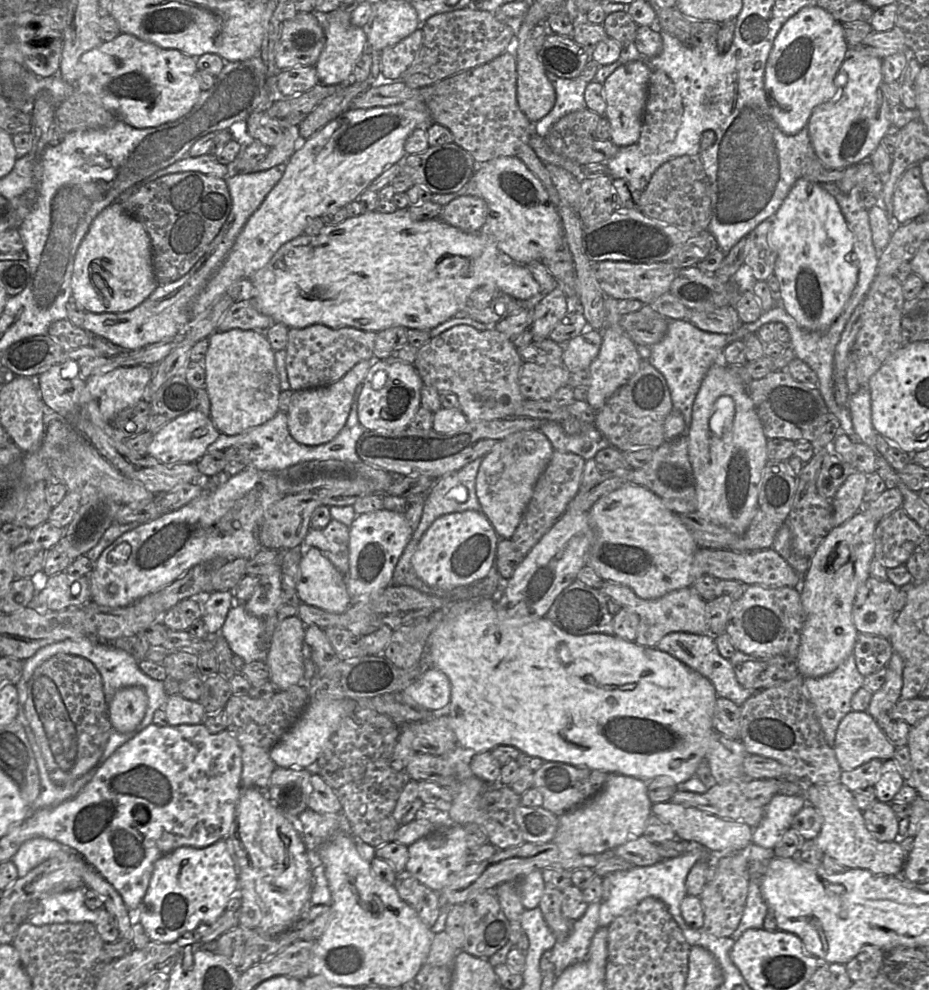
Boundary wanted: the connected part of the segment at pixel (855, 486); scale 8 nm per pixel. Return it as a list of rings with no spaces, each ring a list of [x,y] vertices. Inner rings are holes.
[[[855,471],[838,489],[831,501],[834,527],[844,524],[861,510],[868,476]]]

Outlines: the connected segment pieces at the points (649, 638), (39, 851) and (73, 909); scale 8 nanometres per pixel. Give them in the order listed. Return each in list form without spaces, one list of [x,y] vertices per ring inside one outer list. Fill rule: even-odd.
[[[604,581],[600,590],[609,598],[617,602],[622,609],[631,609],[639,617],[639,624],[635,642],[645,647],[655,647],[667,634],[672,632],[687,632],[693,634],[705,634],[714,640],[718,634],[709,630],[709,622],[706,611],[706,601],[695,591],[693,587],[685,587],[667,593],[652,600],[638,597],[630,588],[621,584]]]
[[[34,837],[25,841],[11,860],[17,868],[18,877],[23,877],[32,868],[65,849],[70,848],[55,840]]]
[[[81,886],[41,898],[37,904],[39,910],[27,922],[35,926],[80,922],[96,924],[100,916],[108,914],[108,911],[104,906],[96,910],[90,910],[85,905],[86,890],[88,890],[86,886]]]

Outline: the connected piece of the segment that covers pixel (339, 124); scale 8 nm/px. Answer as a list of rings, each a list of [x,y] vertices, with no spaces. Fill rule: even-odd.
[[[408,100],[386,107],[350,109],[330,121],[312,137],[302,141],[287,161],[280,181],[250,216],[226,259],[196,297],[188,328],[204,319],[216,302],[226,294],[235,302],[252,299],[255,274],[268,264],[281,246],[304,234],[305,228],[314,218],[345,208],[347,204],[355,201],[376,178],[406,156],[404,145],[411,133],[418,128],[426,131],[433,123],[430,111],[424,103]]]

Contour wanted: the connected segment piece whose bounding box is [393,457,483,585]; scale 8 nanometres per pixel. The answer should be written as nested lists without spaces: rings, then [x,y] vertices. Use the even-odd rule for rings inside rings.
[[[479,457],[460,470],[451,472],[435,481],[425,496],[425,504],[419,525],[414,530],[411,541],[405,548],[395,567],[393,584],[403,584],[404,576],[408,572],[414,572],[412,566],[413,555],[423,535],[437,518],[449,513],[463,512],[466,510],[481,511],[481,505],[476,495],[475,482],[482,460],[483,457]]]

